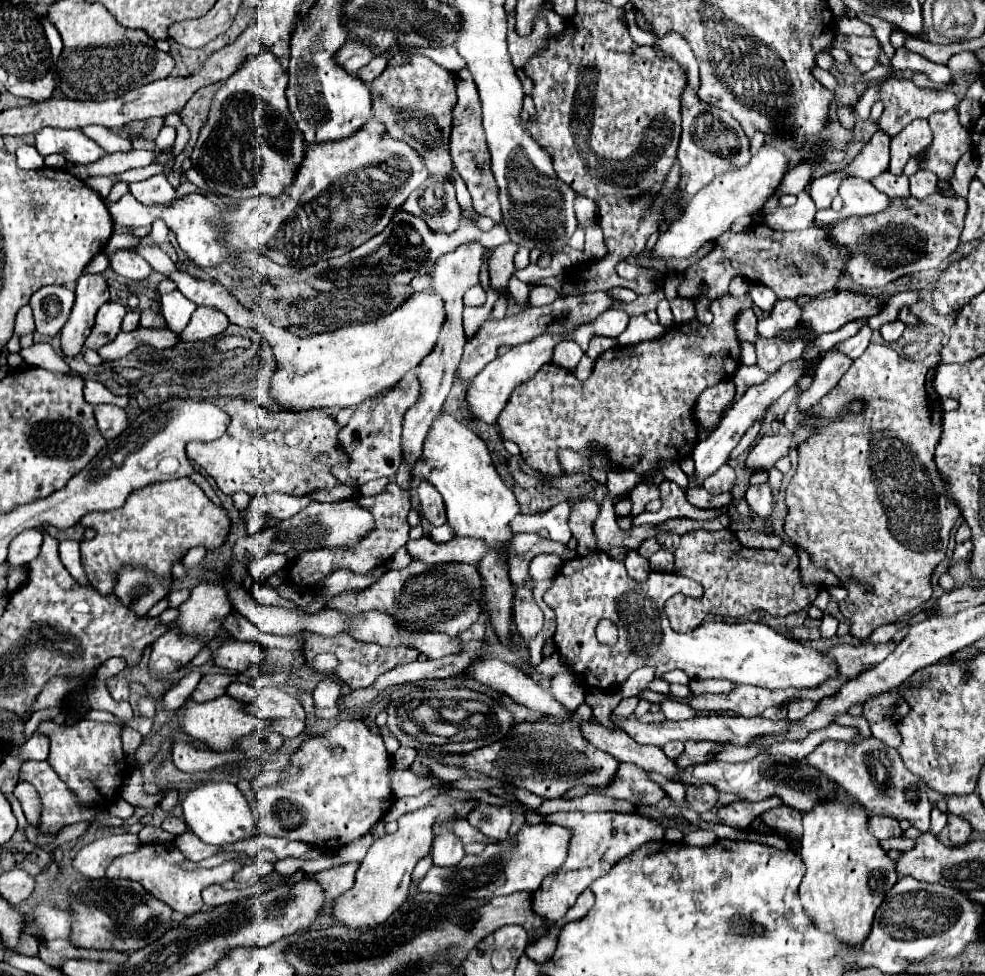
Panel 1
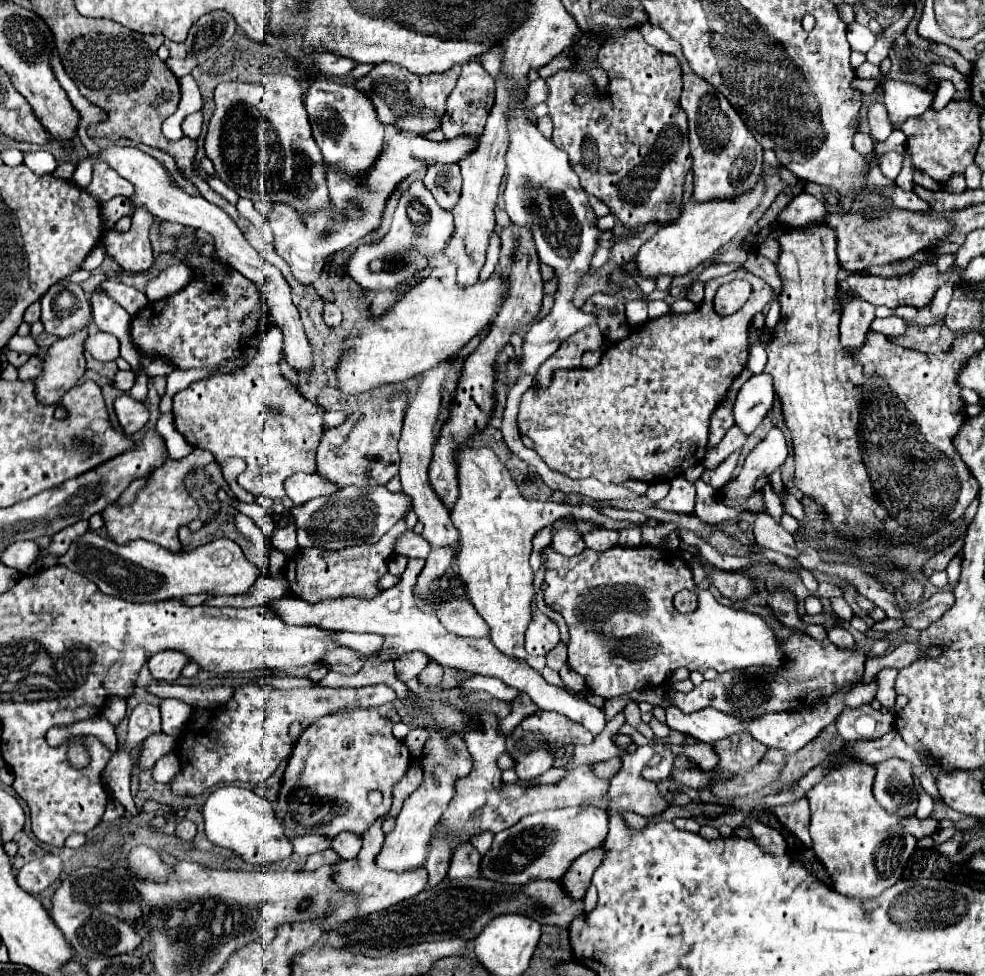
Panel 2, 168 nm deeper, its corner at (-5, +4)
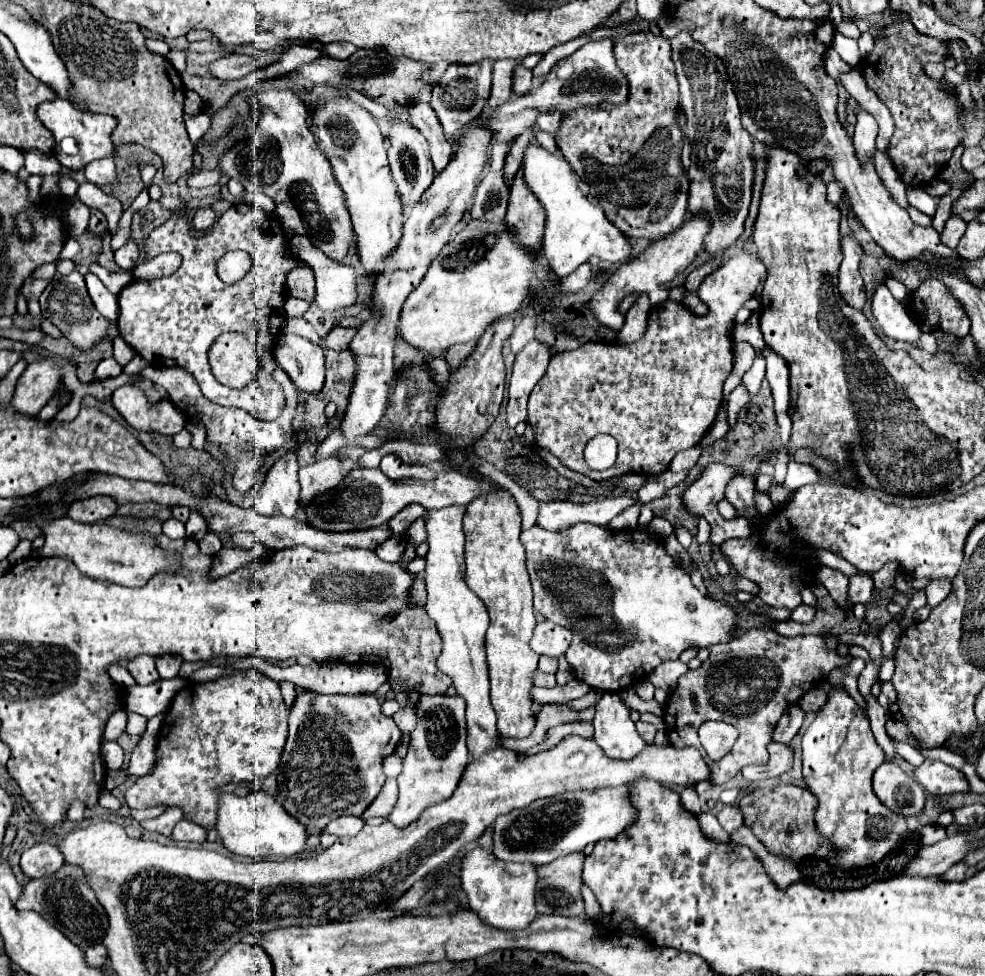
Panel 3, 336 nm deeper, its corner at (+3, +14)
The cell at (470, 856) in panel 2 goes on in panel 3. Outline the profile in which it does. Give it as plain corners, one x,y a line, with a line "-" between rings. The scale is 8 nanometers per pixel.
472,845
468,851
464,851
460,879
462,889
468,897
470,909
480,913
480,919
488,925
496,925
496,929
504,931
516,931
524,929
532,923
532,919
538,915
534,901
536,901
536,873
534,863
508,863
498,857
494,857
492,851
480,849

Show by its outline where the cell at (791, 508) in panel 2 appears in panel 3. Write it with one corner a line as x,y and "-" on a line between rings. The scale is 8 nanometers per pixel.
854,575
850,577
850,591
848,591
848,599
850,603
868,603
872,597
872,577
868,575

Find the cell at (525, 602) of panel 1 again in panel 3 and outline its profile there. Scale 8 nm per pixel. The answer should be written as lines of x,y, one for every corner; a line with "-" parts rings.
542,621
536,625
536,633
530,639
530,647
538,655
548,655
548,657
560,659
568,651
570,641
572,641
570,629
550,623
550,621

